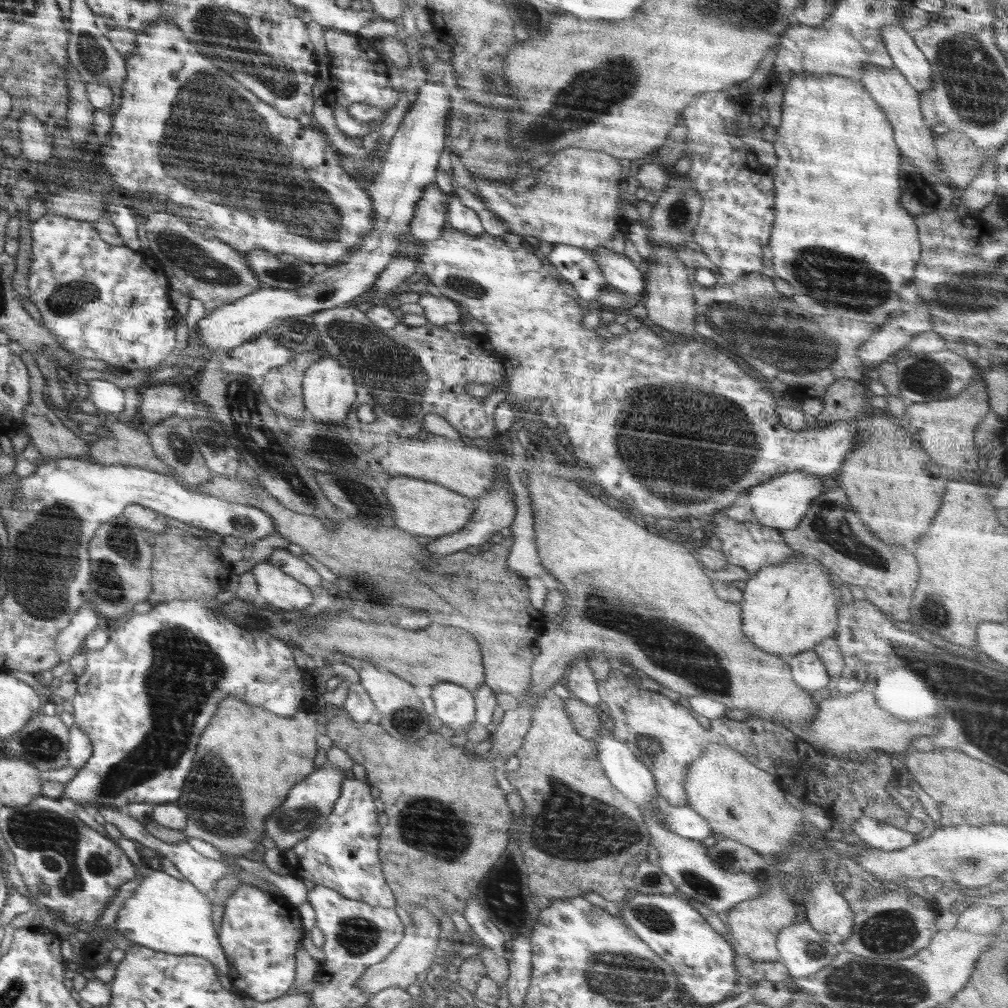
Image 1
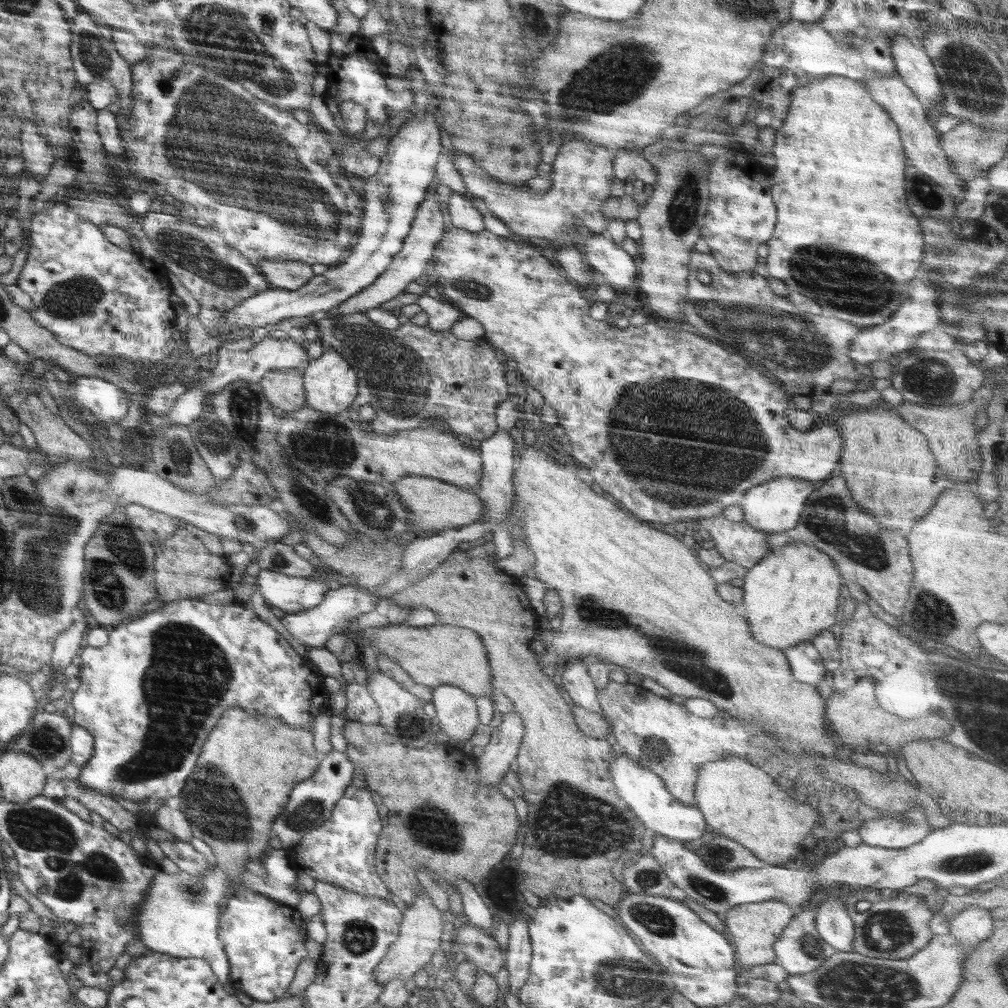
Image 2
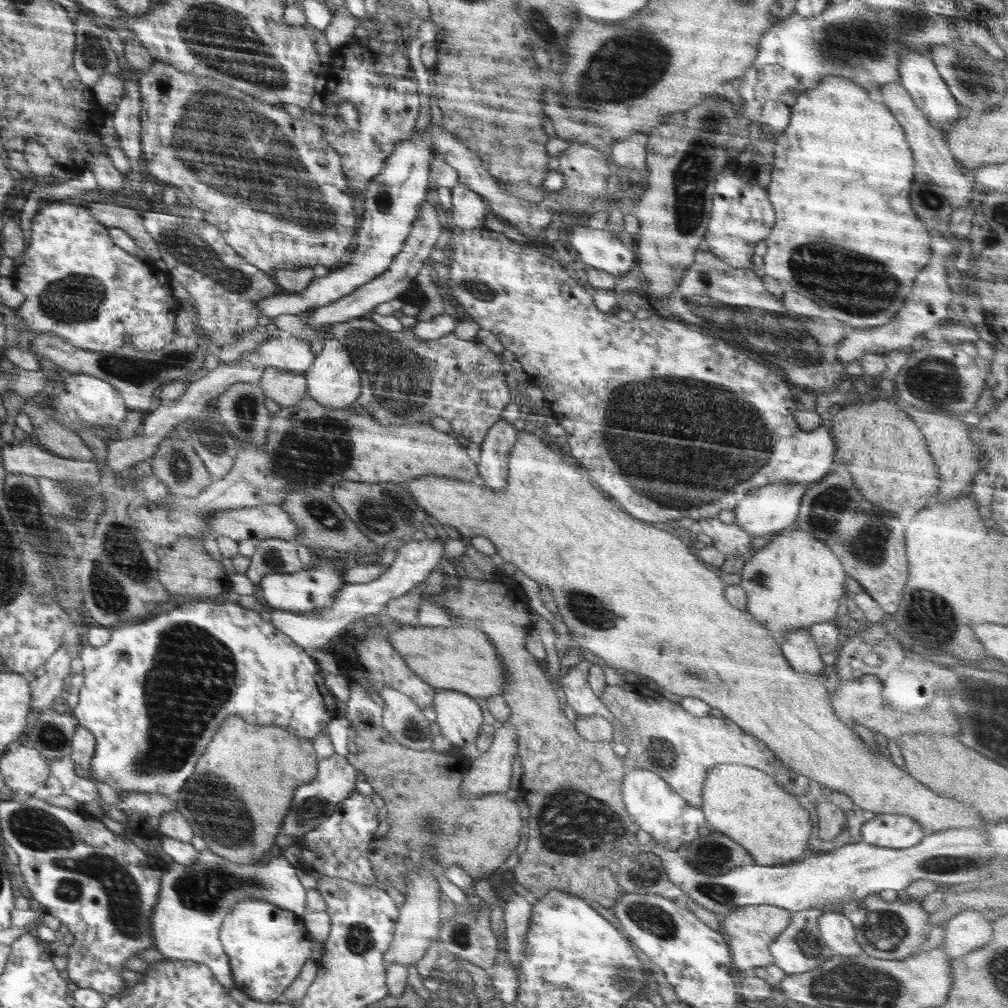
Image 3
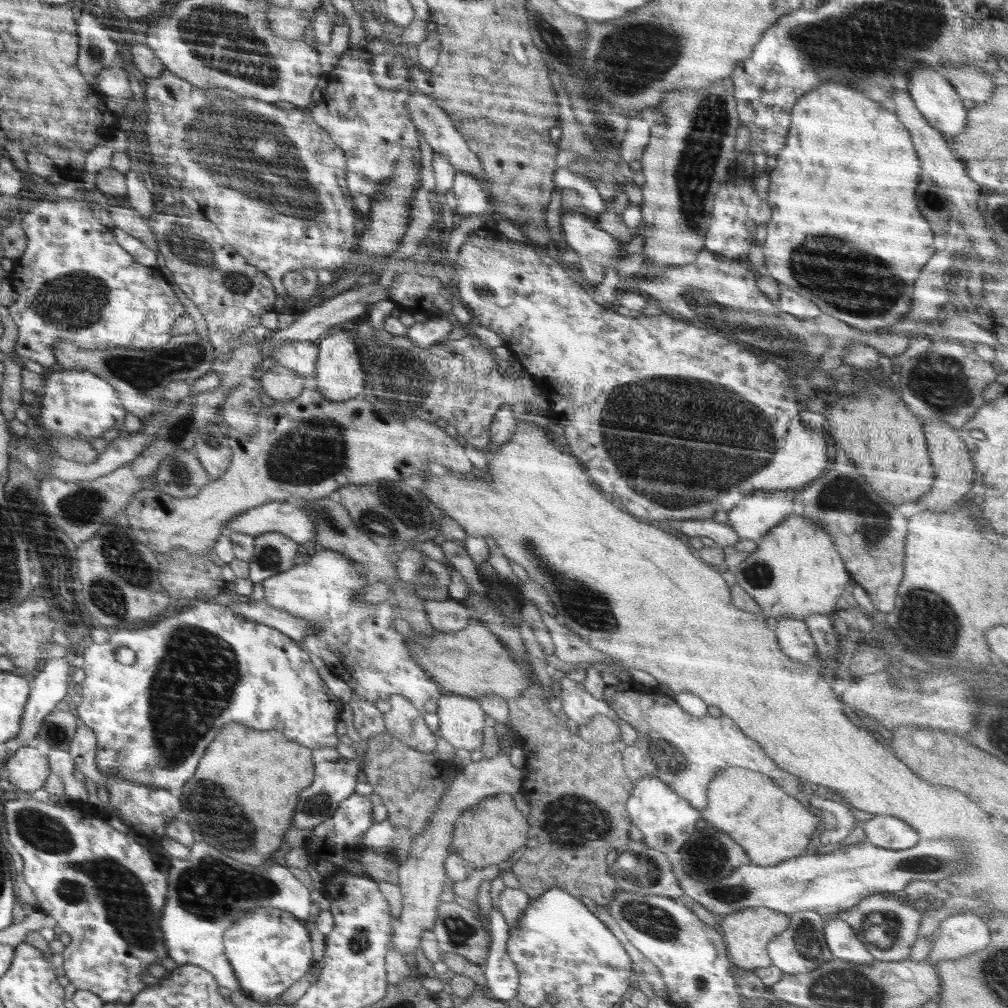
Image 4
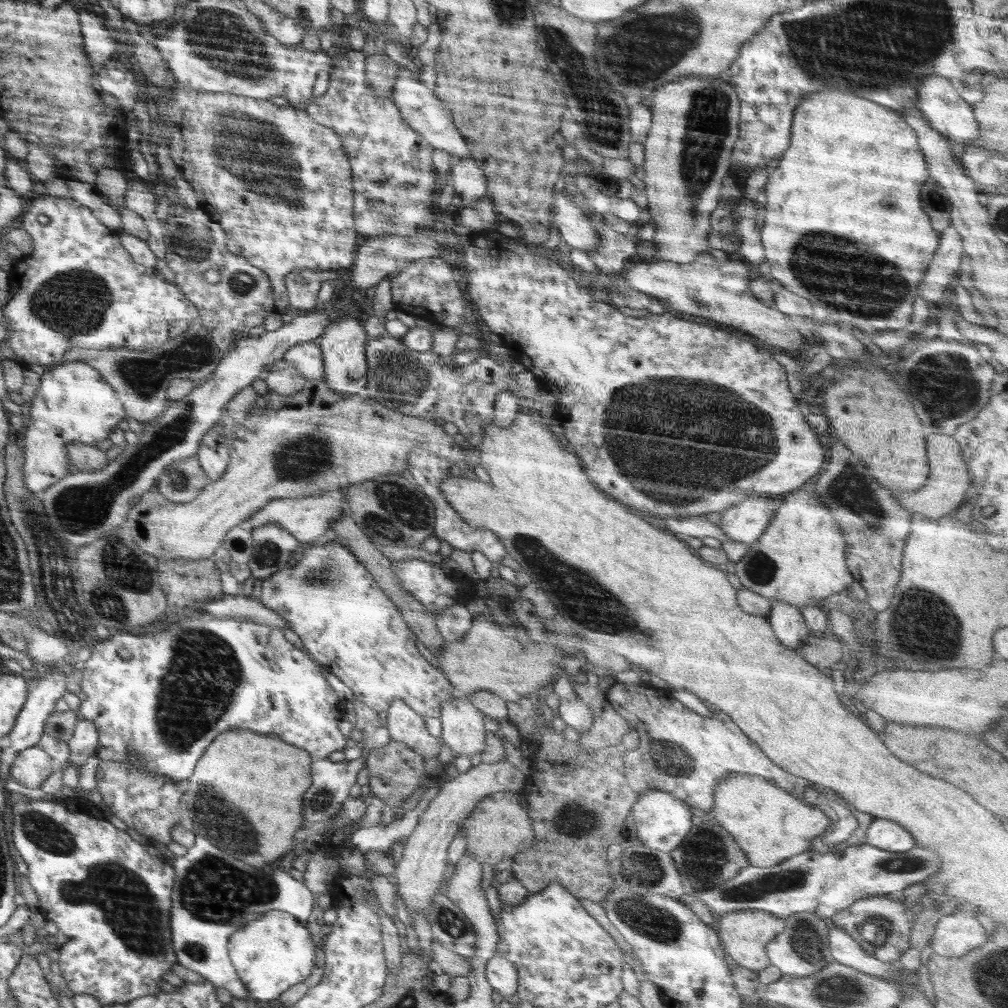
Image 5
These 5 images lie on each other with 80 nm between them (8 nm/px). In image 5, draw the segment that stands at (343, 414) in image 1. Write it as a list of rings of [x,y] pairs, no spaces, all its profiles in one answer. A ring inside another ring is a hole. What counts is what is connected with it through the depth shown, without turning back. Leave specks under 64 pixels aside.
[[[348,312],[340,314],[327,325],[323,335],[317,340],[322,355],[325,376],[323,381],[336,393],[363,394],[368,382],[366,373],[368,363],[366,362],[367,332],[365,327]]]

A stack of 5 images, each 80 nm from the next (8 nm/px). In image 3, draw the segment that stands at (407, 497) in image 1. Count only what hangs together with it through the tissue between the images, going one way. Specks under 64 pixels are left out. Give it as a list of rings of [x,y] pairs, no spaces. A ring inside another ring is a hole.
[[[522,432],[515,440],[512,456],[509,454],[508,478],[505,487],[501,488],[501,490],[486,488],[478,480],[466,482],[465,480],[440,475],[422,475],[421,477],[410,479],[406,482],[406,487],[407,491],[414,497],[415,503],[422,510],[425,510],[426,514],[433,516],[440,523],[445,523],[452,528],[456,528],[456,530],[460,531],[462,537],[486,536],[486,538],[489,538],[494,543],[497,554],[505,562],[514,564],[527,577],[536,581],[540,586],[548,588],[557,604],[557,613],[562,616],[562,622],[566,624],[567,632],[570,634],[570,646],[590,650],[590,652],[602,658],[606,666],[610,668],[615,667],[619,671],[632,671],[638,675],[652,678],[659,686],[675,695],[683,698],[694,697],[704,700],[706,704],[720,710],[724,716],[733,720],[744,732],[765,742],[765,745],[783,762],[783,765],[822,785],[828,785],[833,789],[842,791],[845,795],[849,795],[855,805],[862,807],[864,810],[874,811],[875,813],[906,815],[916,820],[925,830],[926,834],[946,829],[964,828],[964,826],[980,826],[982,830],[988,830],[988,824],[984,824],[980,820],[980,816],[970,806],[964,806],[964,804],[960,804],[956,800],[938,796],[938,794],[932,792],[926,785],[918,782],[904,767],[900,768],[892,763],[890,756],[884,755],[878,749],[878,746],[871,748],[868,745],[864,745],[862,739],[853,728],[846,726],[833,713],[831,705],[832,694],[828,690],[828,685],[822,679],[822,676],[800,674],[792,670],[781,651],[780,642],[770,635],[768,629],[764,629],[760,623],[752,619],[752,614],[732,606],[724,599],[724,590],[726,590],[727,586],[721,577],[713,572],[710,566],[704,564],[698,557],[694,556],[683,541],[674,538],[672,534],[668,534],[664,530],[654,528],[648,522],[640,522],[640,520],[632,518],[630,514],[622,512],[622,508],[617,503],[612,504],[614,501],[611,498],[610,500],[606,500],[604,496],[600,496],[596,492],[596,488],[592,488],[592,484],[586,480],[586,476],[582,476],[582,470],[580,468],[582,467],[572,466],[570,462],[566,462],[560,456],[556,456],[550,448],[546,448],[536,438],[536,435],[530,434],[529,432]]]

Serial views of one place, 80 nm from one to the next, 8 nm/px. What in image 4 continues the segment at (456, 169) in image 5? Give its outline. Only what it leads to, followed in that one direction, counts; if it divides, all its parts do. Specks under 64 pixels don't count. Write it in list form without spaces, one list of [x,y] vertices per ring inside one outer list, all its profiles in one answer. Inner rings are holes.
[[[457,171],[451,190],[456,198],[457,208],[454,213],[457,219],[492,210],[488,191],[467,172]]]

